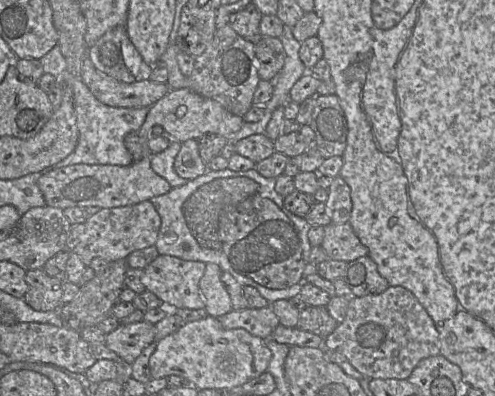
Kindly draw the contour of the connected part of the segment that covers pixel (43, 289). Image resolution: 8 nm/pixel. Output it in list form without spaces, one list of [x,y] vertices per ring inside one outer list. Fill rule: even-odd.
[[[43,268],[26,271],[26,303],[37,311],[58,310],[62,305],[64,282],[48,275]]]

